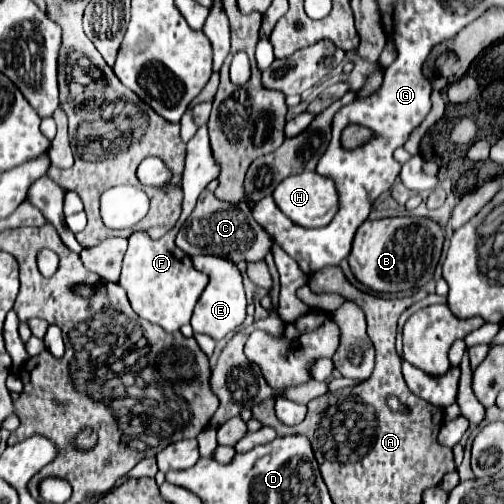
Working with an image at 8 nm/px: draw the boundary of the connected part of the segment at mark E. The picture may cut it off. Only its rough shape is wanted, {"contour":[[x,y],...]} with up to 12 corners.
{"contour":[[192,258],[210,278],[194,332],[222,340],[246,318],[242,272],[228,258]]}

